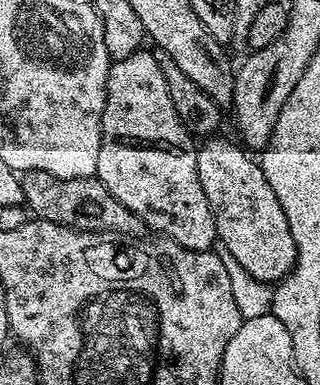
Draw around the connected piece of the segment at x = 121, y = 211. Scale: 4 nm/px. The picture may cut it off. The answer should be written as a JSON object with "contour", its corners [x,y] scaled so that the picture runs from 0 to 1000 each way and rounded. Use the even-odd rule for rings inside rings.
{"contour":[[[88,439],[69,452],[66,468],[81,540],[113,566],[334,610],[422,605],[441,595],[434,561],[406,553],[300,457],[203,465],[141,444]]]}

